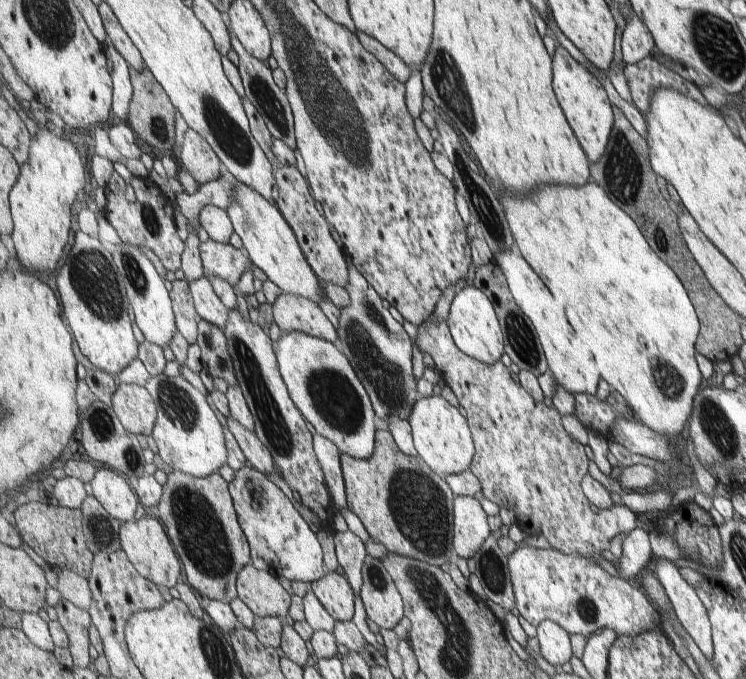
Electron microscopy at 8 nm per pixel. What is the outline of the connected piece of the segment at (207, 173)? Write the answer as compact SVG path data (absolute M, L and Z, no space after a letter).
M191 128L177 152L182 167L199 186L219 180L225 170L209 141Z

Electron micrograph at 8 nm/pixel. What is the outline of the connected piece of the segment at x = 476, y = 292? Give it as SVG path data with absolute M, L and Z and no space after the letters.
M472 281L460 290L452 302L450 317L447 320L453 338L465 354L492 365L503 358L506 353L505 333L503 332L495 305L482 290L479 290Z

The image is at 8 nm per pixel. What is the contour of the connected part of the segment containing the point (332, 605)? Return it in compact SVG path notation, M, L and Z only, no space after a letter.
M329 572L323 578L311 583L321 604L336 621L351 621L355 616L355 594L349 586L349 579L341 574Z

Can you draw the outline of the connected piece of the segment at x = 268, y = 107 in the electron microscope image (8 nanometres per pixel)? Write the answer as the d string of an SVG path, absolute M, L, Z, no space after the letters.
M233 32L230 33L232 40L232 48L240 56L239 70L246 88L246 96L251 104L262 116L268 130L271 132L273 138L286 142L292 149L298 148L298 140L296 137L296 124L294 121L293 109L288 99L286 90L283 90L274 79L273 69L269 65L253 56L245 45L237 38Z

